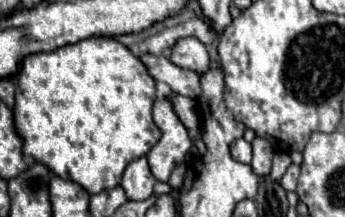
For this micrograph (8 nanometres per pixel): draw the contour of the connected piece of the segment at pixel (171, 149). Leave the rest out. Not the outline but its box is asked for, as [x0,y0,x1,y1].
[147,99,191,181]

